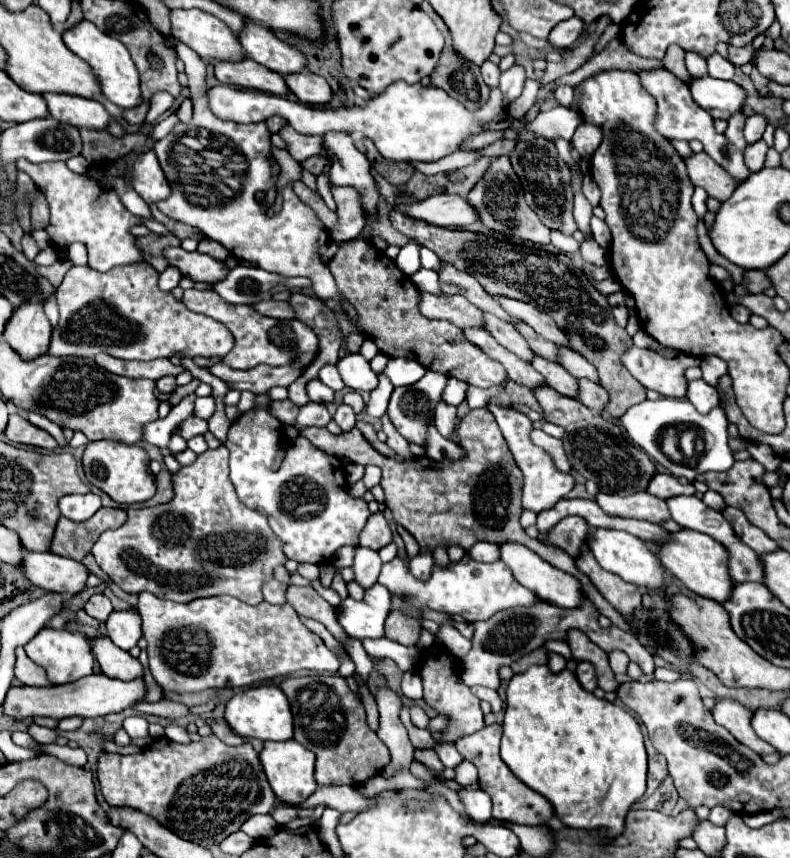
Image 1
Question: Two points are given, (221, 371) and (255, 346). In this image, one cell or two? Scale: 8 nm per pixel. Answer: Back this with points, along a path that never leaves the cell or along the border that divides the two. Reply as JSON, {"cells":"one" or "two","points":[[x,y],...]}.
{"cells":"two","points":[[223,361],[228,367],[240,371],[247,371],[255,366],[264,364],[270,365],[270,367],[293,365],[295,368],[299,368],[302,373]]}

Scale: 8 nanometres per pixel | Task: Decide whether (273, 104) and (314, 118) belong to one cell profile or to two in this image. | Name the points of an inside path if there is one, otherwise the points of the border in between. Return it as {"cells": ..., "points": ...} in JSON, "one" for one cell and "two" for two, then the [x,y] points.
{"cells":"one","points":[[296,112]]}

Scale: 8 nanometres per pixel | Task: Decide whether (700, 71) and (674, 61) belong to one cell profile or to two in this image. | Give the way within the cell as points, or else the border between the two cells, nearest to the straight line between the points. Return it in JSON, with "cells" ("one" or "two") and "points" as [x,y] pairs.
{"cells":"two","points":[[685,52],[686,69],[693,78]]}

